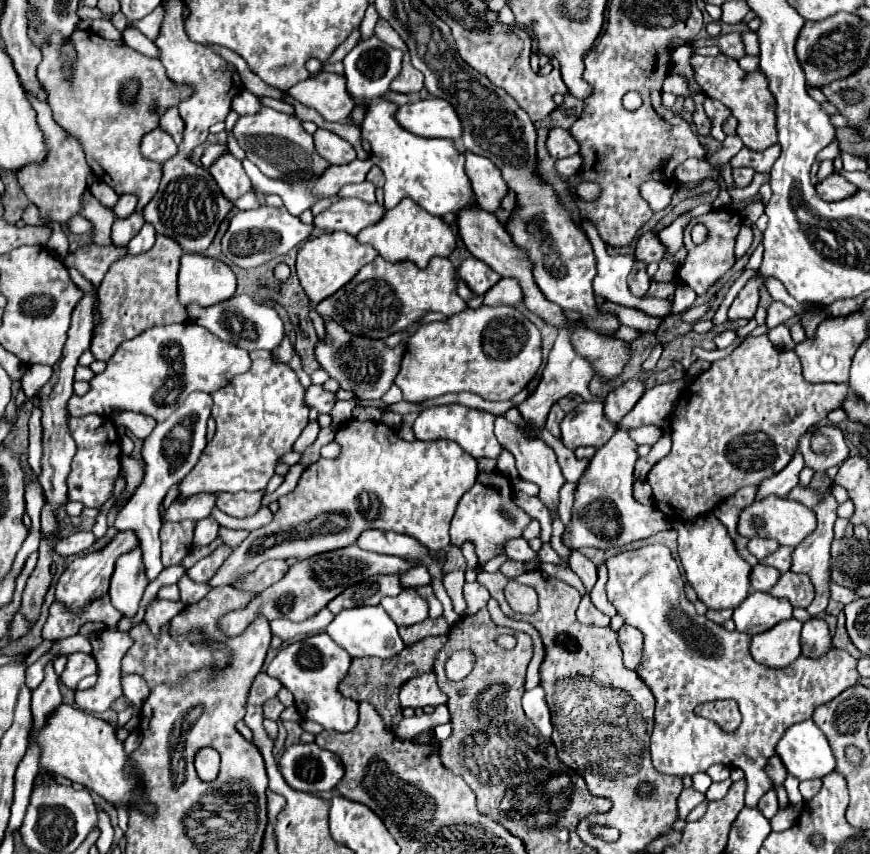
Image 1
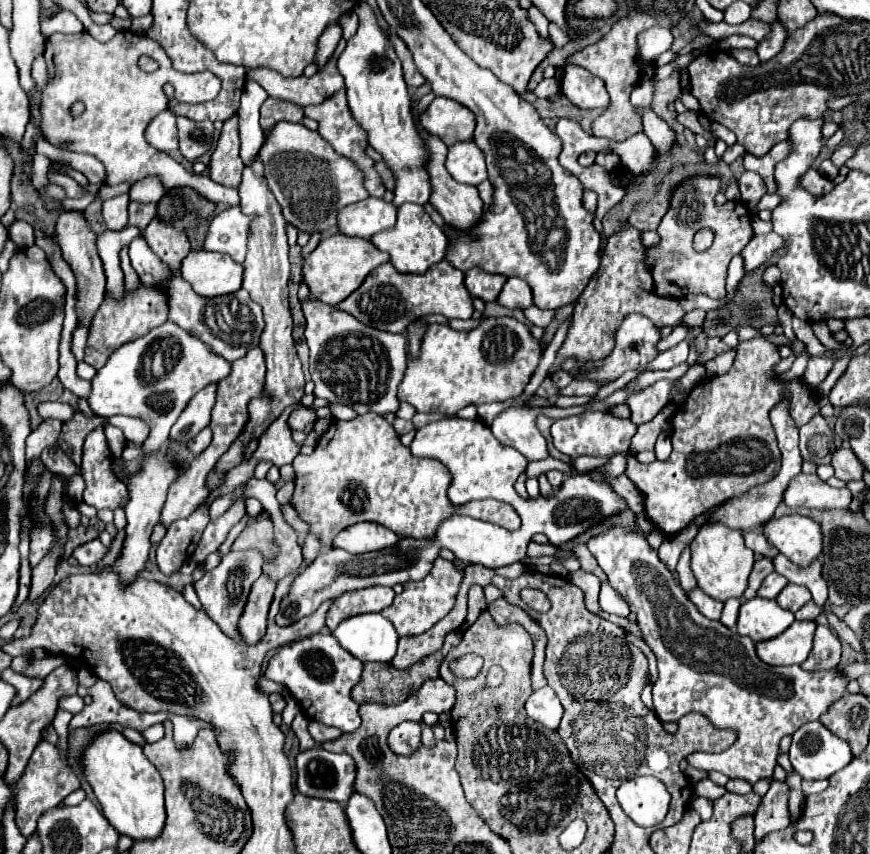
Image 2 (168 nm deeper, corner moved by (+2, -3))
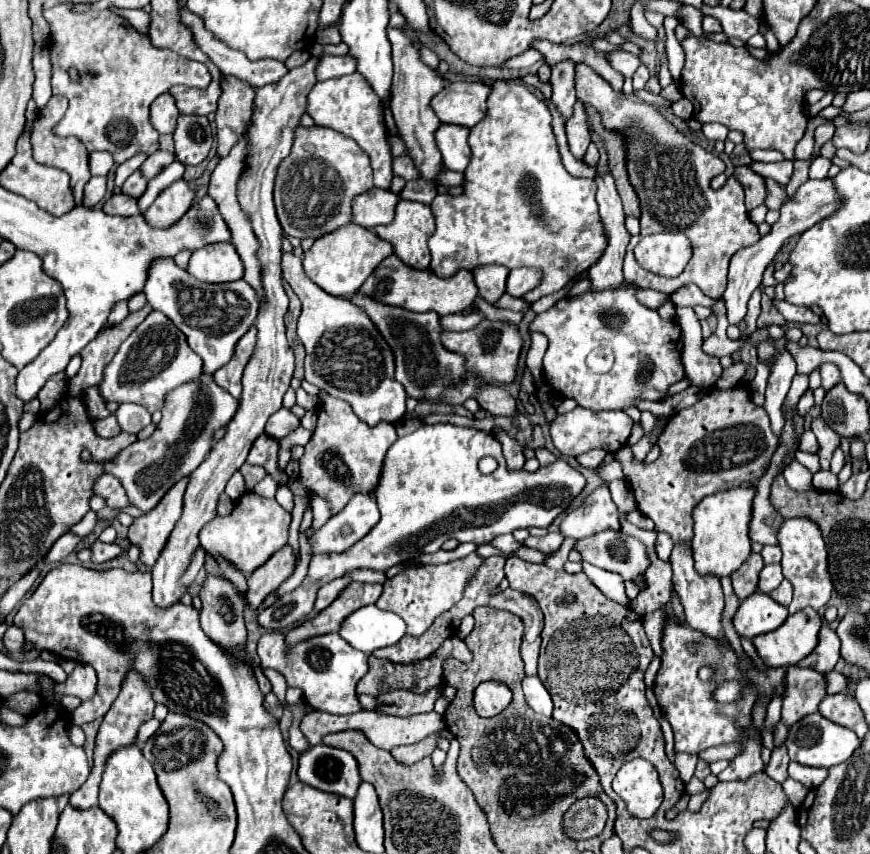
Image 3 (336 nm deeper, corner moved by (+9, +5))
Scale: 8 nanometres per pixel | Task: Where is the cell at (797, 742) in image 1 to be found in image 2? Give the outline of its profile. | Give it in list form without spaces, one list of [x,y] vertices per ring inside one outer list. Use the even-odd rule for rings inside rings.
[[[811,721],[811,723],[803,725],[801,729],[797,729],[793,733],[793,743],[791,743],[791,749],[789,749],[789,757],[791,757],[793,769],[803,779],[829,779],[833,773],[837,773],[839,769],[843,769],[845,765],[851,763],[853,753],[851,753],[851,747],[845,739],[833,735],[819,721]]]

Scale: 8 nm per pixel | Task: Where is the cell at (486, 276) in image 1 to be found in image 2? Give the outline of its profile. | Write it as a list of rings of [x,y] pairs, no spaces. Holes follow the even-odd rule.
[[[475,267],[475,269],[465,273],[465,285],[467,285],[469,293],[473,297],[483,299],[485,303],[497,301],[505,281],[507,281],[507,277],[503,277],[503,275],[489,275],[483,269],[479,269],[479,267]]]

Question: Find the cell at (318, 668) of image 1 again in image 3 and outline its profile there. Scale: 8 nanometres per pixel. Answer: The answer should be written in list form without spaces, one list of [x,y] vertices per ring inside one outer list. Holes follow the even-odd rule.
[[[272,631],[260,637],[258,657],[260,657],[262,671],[276,669],[284,675],[288,687],[302,689],[304,701],[312,709],[332,713],[332,715],[350,715],[362,709],[356,697],[356,683],[368,671],[368,655],[350,647],[338,633],[316,635],[290,645],[286,641],[286,633]]]

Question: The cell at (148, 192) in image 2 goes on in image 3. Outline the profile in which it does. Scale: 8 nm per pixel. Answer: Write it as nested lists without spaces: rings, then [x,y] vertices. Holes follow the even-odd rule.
[[[156,151],[156,153],[152,153],[142,165],[140,165],[140,173],[144,175],[144,179],[154,179],[162,169],[166,169],[170,163],[174,161],[174,157],[172,157],[172,153],[168,153],[168,151]]]

